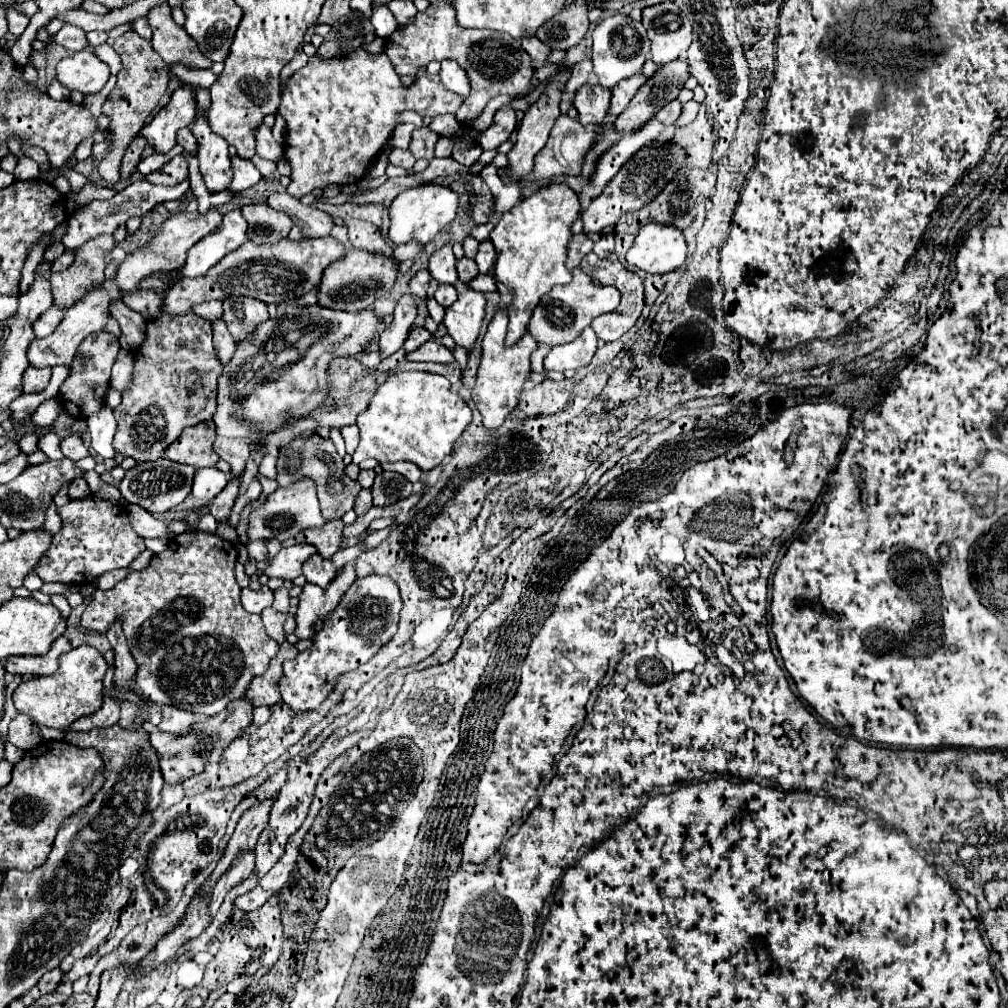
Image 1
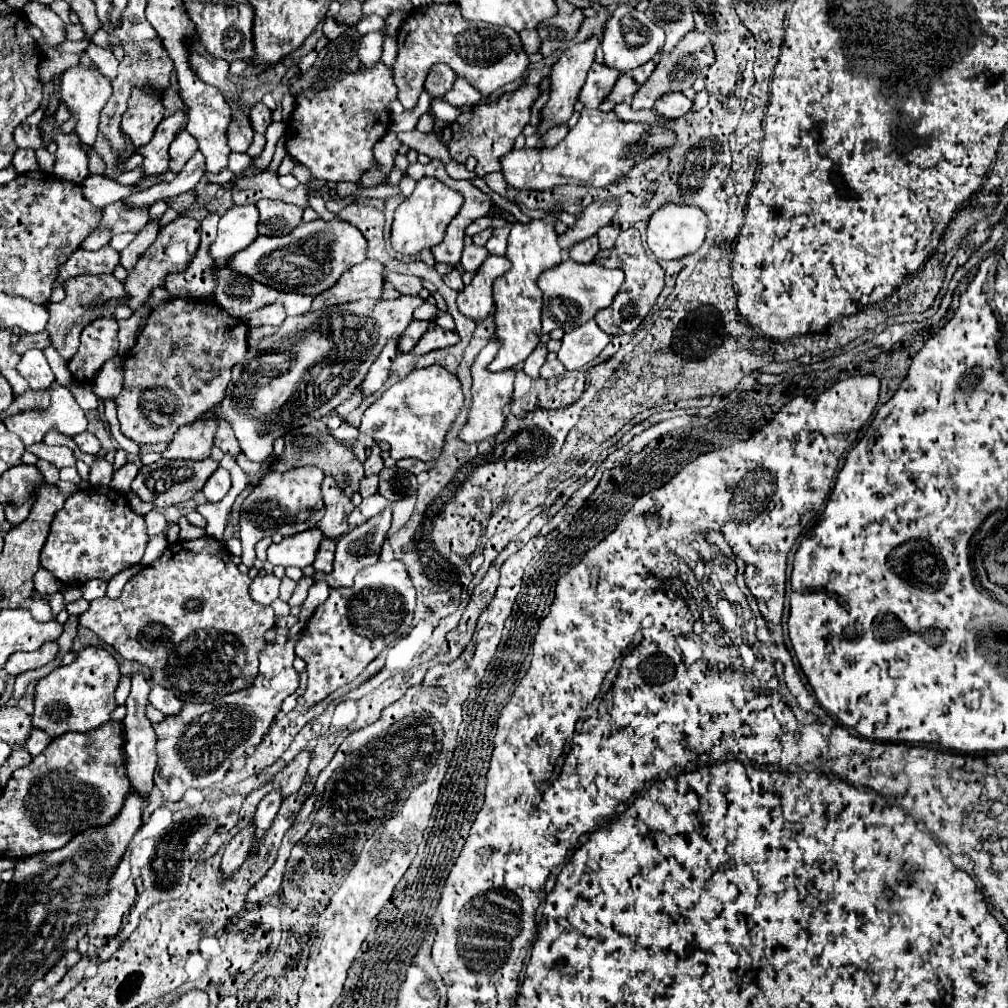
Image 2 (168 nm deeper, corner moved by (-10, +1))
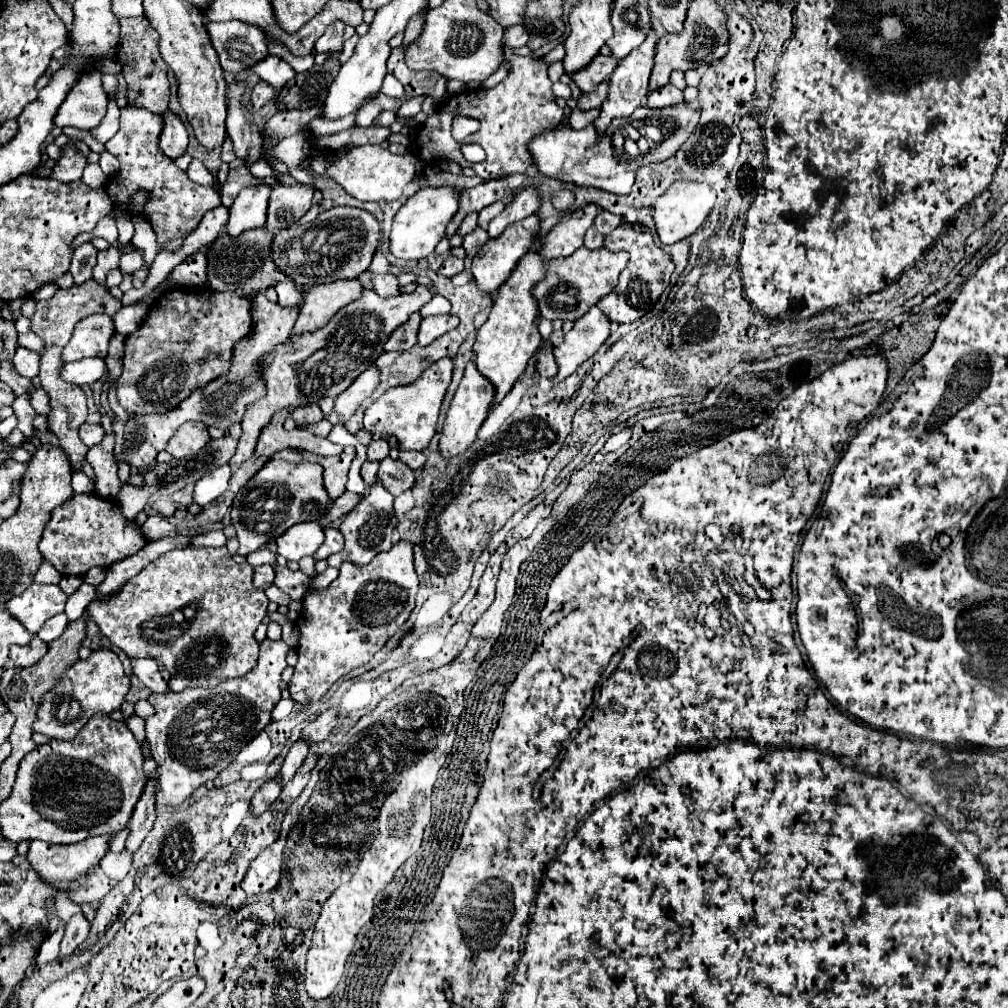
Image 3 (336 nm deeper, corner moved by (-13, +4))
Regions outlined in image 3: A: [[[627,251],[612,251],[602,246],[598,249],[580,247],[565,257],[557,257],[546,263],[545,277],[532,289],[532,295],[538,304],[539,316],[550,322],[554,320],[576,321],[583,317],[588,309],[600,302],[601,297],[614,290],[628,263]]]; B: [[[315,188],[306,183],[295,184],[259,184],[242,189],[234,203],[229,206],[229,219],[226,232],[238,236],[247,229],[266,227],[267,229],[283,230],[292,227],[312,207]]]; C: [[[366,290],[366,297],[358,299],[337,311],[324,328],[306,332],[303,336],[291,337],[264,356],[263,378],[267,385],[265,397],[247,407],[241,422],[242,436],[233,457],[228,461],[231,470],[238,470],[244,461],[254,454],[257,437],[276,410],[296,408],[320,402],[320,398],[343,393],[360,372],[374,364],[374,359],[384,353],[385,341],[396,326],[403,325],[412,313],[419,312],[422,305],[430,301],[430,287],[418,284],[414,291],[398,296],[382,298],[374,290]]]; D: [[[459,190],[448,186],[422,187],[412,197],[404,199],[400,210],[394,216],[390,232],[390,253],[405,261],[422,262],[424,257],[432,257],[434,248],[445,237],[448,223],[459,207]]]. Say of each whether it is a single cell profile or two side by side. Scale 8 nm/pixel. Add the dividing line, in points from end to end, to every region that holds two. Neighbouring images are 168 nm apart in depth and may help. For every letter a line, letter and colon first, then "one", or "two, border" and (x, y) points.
A: one
B: two, border (272, 185), (266, 209), (265, 226)
C: one
D: one

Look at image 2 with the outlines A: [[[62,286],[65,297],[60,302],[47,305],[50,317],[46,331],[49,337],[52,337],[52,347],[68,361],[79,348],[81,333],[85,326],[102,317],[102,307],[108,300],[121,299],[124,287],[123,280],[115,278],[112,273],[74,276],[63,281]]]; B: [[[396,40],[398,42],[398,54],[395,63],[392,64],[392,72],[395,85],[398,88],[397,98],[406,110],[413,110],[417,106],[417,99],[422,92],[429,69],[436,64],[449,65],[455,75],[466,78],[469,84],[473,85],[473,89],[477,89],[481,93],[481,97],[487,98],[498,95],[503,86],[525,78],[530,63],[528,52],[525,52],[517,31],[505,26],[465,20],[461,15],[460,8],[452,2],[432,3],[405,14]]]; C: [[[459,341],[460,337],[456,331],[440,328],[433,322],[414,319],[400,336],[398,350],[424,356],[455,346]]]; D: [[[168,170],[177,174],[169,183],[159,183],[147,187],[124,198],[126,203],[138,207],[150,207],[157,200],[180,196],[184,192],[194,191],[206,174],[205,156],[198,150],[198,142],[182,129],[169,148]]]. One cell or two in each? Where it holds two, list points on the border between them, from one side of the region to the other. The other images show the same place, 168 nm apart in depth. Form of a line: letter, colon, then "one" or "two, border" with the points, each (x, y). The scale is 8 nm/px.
A: one
B: one
C: two, border (433, 324), (416, 342), (412, 352)
D: two, border (197, 148), (186, 161), (178, 174)

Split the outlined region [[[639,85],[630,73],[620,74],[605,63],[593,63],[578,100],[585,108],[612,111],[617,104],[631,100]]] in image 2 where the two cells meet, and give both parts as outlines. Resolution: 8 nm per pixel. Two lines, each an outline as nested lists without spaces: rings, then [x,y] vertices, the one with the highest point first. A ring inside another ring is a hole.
[[[593,63],[578,100],[585,108],[600,109],[601,104],[613,91],[620,73],[604,64]]]
[[[630,73],[620,74],[613,91],[608,96],[608,99],[605,99],[601,104],[600,110],[603,112],[612,111],[617,104],[621,104],[627,99],[631,100],[632,96],[637,92],[639,85],[640,83],[637,83]]]

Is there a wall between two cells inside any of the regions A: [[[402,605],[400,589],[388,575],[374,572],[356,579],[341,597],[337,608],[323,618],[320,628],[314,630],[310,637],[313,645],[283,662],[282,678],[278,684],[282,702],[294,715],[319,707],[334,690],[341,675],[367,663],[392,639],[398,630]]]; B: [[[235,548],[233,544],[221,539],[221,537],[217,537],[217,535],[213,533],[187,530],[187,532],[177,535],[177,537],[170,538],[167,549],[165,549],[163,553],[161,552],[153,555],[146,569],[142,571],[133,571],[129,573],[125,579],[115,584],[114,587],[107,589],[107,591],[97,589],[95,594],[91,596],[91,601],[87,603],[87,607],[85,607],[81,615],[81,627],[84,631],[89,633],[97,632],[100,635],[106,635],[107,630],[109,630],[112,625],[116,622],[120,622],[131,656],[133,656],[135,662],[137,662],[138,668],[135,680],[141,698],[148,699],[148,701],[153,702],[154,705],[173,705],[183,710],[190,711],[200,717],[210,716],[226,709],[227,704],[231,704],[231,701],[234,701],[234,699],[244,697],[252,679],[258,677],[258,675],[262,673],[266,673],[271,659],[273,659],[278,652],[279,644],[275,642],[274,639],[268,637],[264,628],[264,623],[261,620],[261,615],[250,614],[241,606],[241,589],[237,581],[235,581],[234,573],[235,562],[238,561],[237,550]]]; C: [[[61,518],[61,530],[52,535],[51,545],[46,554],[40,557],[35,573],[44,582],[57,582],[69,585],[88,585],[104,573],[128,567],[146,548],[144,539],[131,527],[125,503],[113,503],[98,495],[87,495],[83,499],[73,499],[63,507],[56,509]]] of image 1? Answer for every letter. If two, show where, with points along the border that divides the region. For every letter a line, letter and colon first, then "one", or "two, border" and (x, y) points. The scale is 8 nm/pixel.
A: one
B: one
C: one

